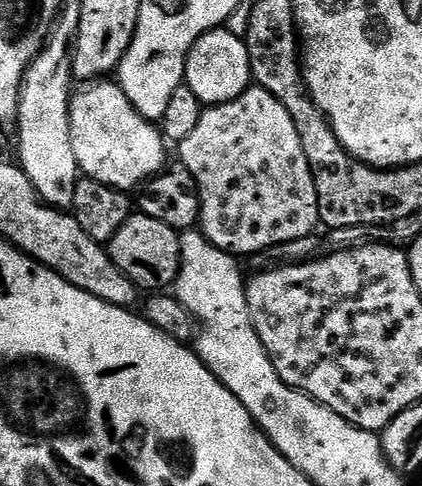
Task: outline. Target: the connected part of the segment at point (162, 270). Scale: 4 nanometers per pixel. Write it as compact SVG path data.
M135 212L108 243L108 252L119 271L142 291L166 291L178 280L180 271L179 230L160 223L160 219Z

